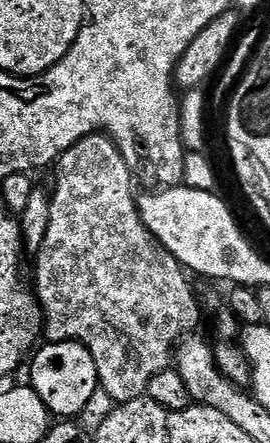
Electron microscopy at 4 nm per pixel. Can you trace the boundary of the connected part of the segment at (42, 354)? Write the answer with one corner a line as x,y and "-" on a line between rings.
55,341
43,345
32,354
28,362
28,384
49,408
54,418
76,418
78,416
76,413
83,412
88,407
89,400
99,393
95,359
86,345
80,345
77,341

